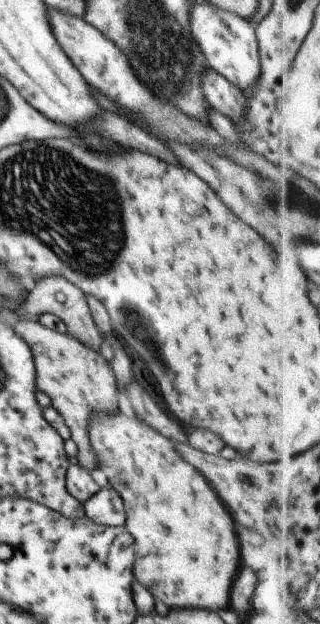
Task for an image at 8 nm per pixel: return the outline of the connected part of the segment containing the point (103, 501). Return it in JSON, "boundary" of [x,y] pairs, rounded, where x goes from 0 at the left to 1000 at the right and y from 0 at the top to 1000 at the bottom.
{"boundary":[[[313,771],[313,784],[259,803],[266,829],[309,843],[381,843],[391,819],[369,792],[334,772]]]}

